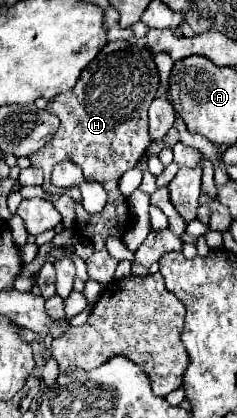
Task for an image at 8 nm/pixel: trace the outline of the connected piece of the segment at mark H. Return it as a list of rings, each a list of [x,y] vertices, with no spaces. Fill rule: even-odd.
[[[110,41],[98,53],[92,65],[88,65],[82,71],[80,81],[76,83],[74,89],[50,99],[46,111],[54,113],[60,119],[60,127],[54,133],[54,137],[38,153],[30,157],[30,163],[44,171],[44,185],[42,185],[44,191],[64,193],[76,201],[76,233],[80,237],[86,237],[94,245],[92,257],[86,259],[88,275],[90,279],[102,285],[108,285],[114,279],[114,271],[118,265],[118,259],[110,257],[110,253],[106,251],[104,245],[106,239],[122,237],[134,223],[128,199],[120,193],[118,181],[128,169],[132,169],[140,161],[140,157],[152,143],[152,137],[148,133],[146,111],[150,103],[156,99],[158,83],[160,79],[156,63],[146,47],[128,41]],[[66,159],[74,161],[84,171],[86,181],[96,181],[106,189],[108,203],[100,213],[92,215],[84,211],[80,191],[76,187],[58,189],[50,183],[52,167]]]

